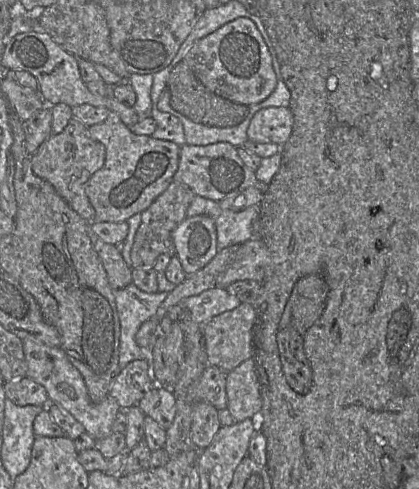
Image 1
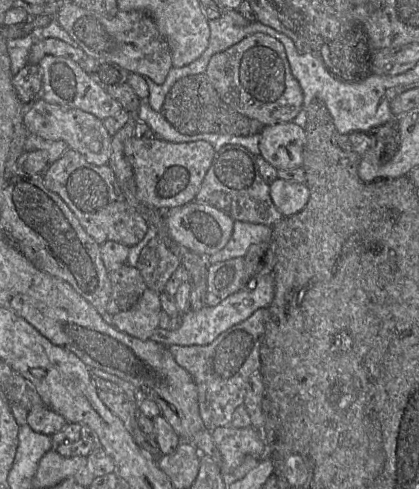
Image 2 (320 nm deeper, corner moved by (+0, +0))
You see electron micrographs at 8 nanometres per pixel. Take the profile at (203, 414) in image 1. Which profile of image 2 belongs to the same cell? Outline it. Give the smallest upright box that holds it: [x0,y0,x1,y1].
[168,307,269,430]

